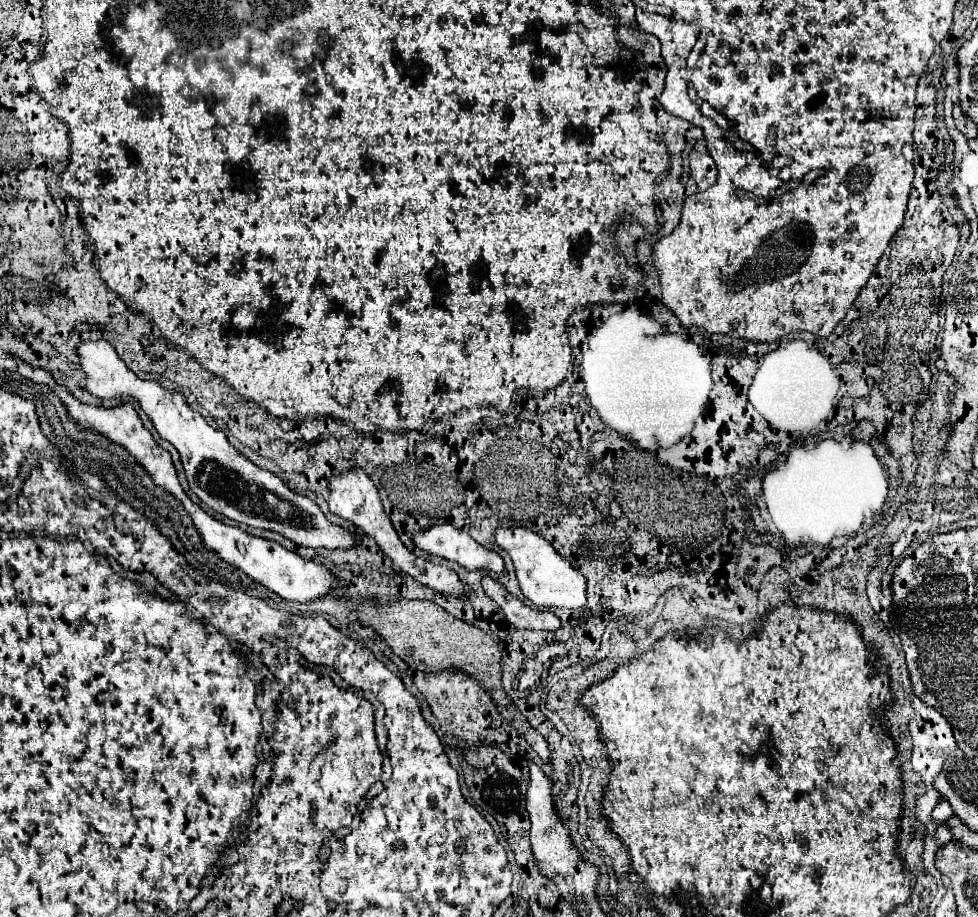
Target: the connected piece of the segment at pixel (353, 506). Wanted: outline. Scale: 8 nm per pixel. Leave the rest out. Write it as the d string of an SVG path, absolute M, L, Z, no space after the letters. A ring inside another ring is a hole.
M356 468L356 470L350 470L346 474L340 474L340 476L334 476L330 478L330 500L328 500L328 506L330 506L330 512L332 514L338 514L340 518L352 522L360 534L364 536L370 536L374 538L374 542L378 544L380 552L384 552L400 570L404 570L406 574L410 576L416 576L416 580L420 580L422 576L418 576L420 568L424 566L424 574L428 572L428 562L418 558L414 552L410 552L398 538L398 532L396 528L392 526L388 514L384 512L382 508L382 502L380 502L380 496L378 496L378 490L376 486L372 484L372 480L364 474L364 470Z

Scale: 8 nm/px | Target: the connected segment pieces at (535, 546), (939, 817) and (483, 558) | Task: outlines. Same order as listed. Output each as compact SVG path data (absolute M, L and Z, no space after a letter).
M498 528L496 544L506 550L514 562L516 578L522 594L538 608L584 608L586 606L586 578L562 558L554 546L528 528Z
M942 798L940 802L938 802L938 806L934 808L934 812L932 812L932 818L936 820L936 822L944 822L944 820L948 820L950 816L954 816L954 810L952 810L952 806L950 806L950 802L946 800L946 798Z
M436 524L416 534L412 540L426 554L456 562L466 570L488 570L498 574L504 568L504 560L498 552L480 546L470 534L452 524Z

